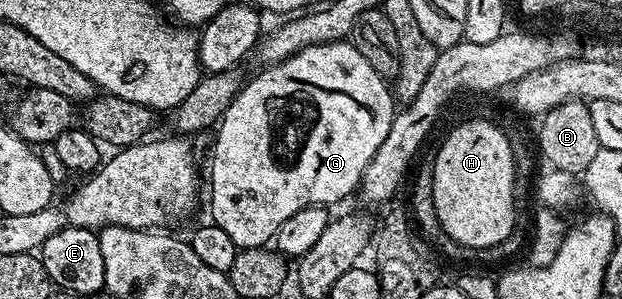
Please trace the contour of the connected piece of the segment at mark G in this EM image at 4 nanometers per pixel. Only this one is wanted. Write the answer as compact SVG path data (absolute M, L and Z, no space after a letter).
M352 42L312 44L260 70L250 84L248 81L242 87L221 117L215 128L217 141L213 144L211 220L231 237L239 250L268 245L279 226L307 206L333 206L336 200L352 192L354 195L375 150L387 138L395 115L395 96L390 85Z

